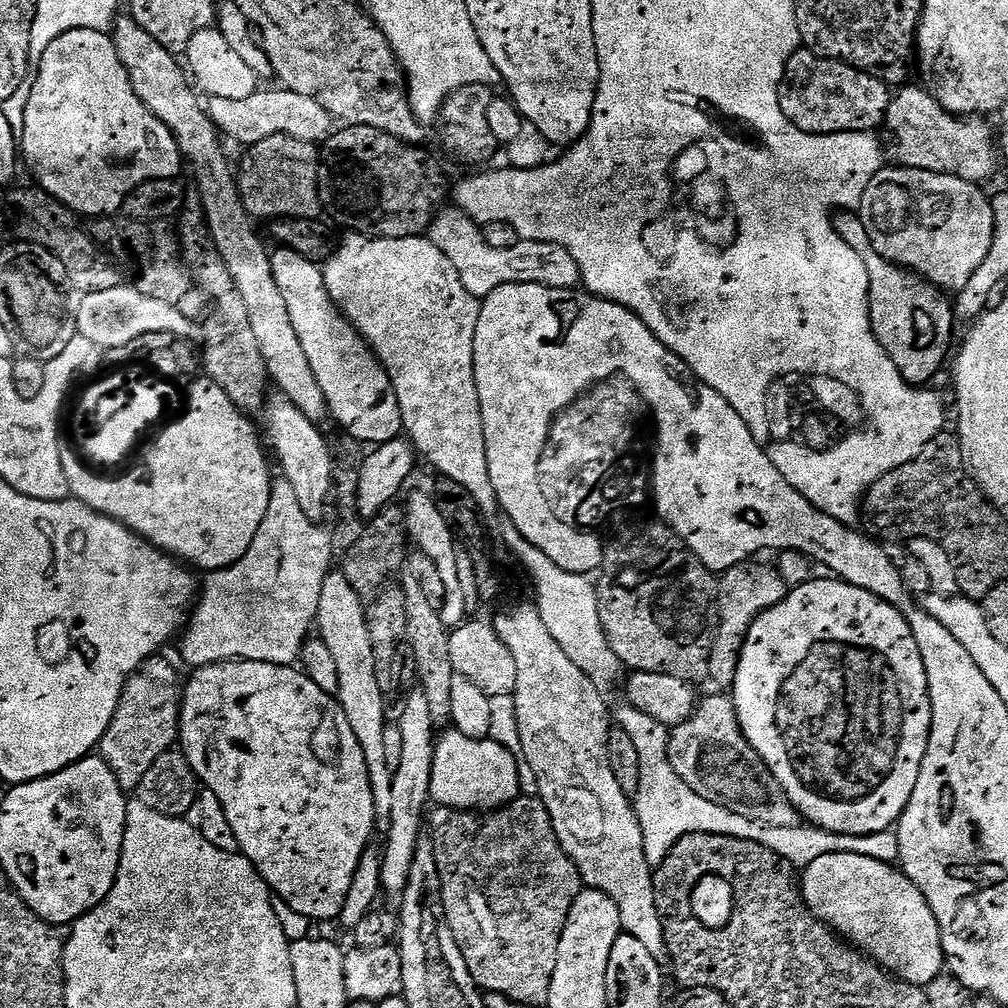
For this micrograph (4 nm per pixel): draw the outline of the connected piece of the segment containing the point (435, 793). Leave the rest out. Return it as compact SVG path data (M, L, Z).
M444 730L435 741L430 800L441 808L459 808L461 812L502 808L521 795L516 759L491 738L466 738L455 730Z

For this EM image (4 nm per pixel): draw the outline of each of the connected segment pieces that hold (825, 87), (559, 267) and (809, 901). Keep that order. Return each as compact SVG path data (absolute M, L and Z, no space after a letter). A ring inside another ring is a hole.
M807 50L793 51L790 59L784 62L784 73L780 79L780 105L782 114L798 130L815 136L829 136L839 132L872 132L884 123L884 116L894 95L889 85L883 84L868 72L860 72L837 60L827 60Z
M455 206L445 207L437 211L432 221L430 239L450 262L454 262L454 270L458 270L458 278L462 278L462 286L471 296L483 298L498 286L507 284L541 284L551 288L576 288L581 283L580 271L562 250L562 246L537 240L520 240L510 250L494 250L494 246L486 246L481 225L472 220L465 212Z
M826 854L803 869L802 891L804 903L820 921L853 948L875 960L885 972L900 977L907 984L927 986L945 971L946 957L938 920L934 918L922 890L918 890L918 886L914 886L912 879L899 867L874 862L874 858L862 858L858 854Z

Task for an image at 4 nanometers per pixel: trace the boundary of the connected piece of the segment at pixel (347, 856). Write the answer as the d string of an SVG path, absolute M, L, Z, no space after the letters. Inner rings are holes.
M226 660L223 664L207 664L204 668L195 669L191 675L182 688L179 751L190 762L197 781L203 787L214 790L218 802L222 802L222 810L226 810L230 830L234 830L234 838L238 838L240 852L256 867L273 893L309 921L335 921L346 902L346 890L350 890L354 870L358 870L362 854L373 843L372 831L377 831L378 828L374 796L370 790L370 778L366 774L366 760L362 758L362 746L358 746L358 738L354 738L354 730L350 730L350 722L346 722L346 714L339 699L324 692L299 667L286 664Z

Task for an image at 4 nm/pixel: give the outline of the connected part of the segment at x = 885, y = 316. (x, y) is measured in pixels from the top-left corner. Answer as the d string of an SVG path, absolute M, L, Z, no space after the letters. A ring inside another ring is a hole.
M868 258L864 265L868 275L868 313L872 333L906 383L927 385L927 380L943 366L952 344L953 301L923 276L891 264L889 260Z

